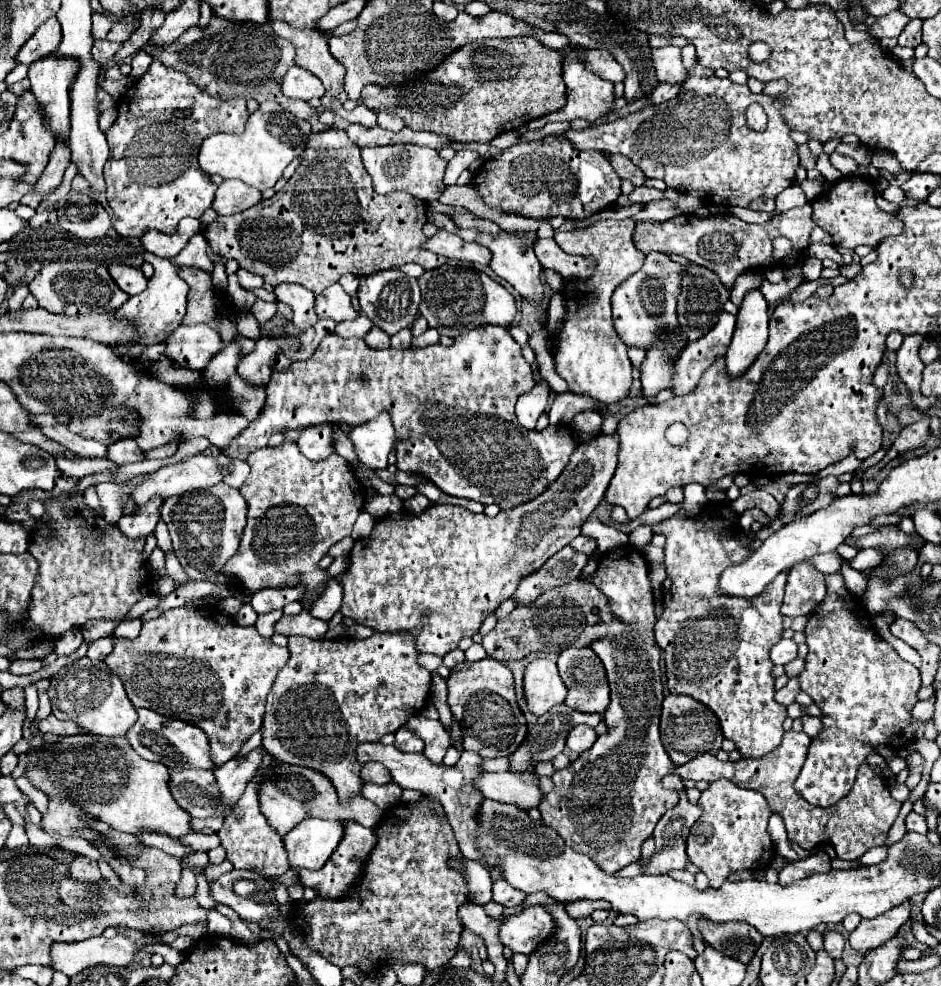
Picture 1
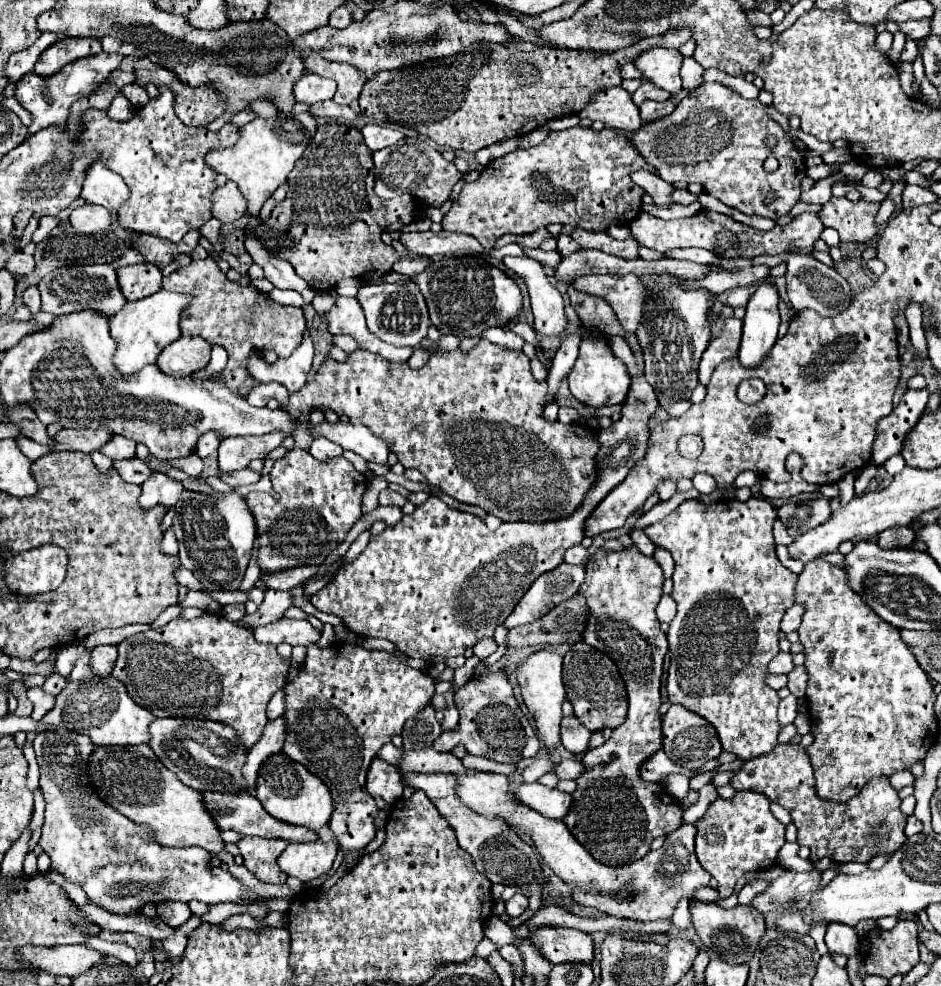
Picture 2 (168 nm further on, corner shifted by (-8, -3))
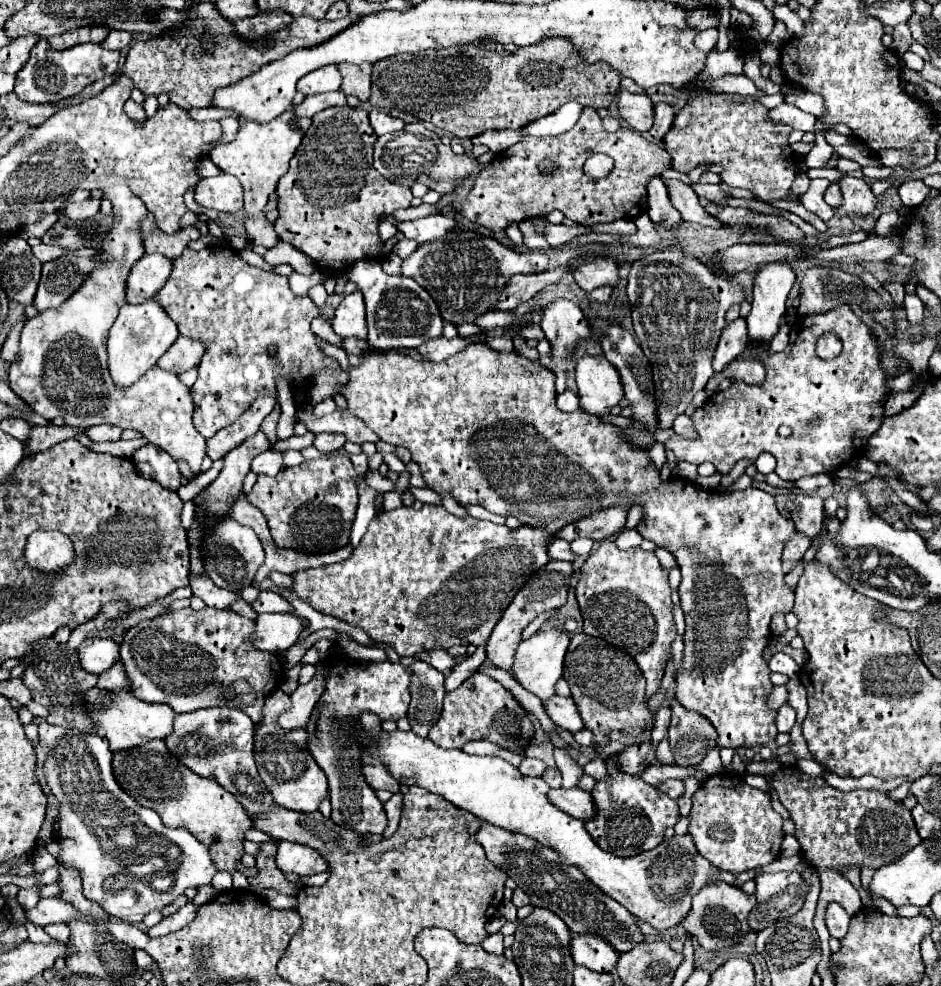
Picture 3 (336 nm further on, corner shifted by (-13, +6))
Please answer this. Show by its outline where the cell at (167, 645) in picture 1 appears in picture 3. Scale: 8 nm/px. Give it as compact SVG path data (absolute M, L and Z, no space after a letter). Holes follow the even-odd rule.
M190 607L166 611L164 615L140 621L128 629L120 645L120 657L132 685L132 693L148 703L166 703L176 713L198 711L204 707L222 707L224 697L220 687L232 685L236 679L246 679L256 691L254 705L242 711L254 723L262 719L266 695L270 695L284 679L282 663L276 655L254 649L248 639L254 633L254 621L240 617L232 609L206 607L194 611Z

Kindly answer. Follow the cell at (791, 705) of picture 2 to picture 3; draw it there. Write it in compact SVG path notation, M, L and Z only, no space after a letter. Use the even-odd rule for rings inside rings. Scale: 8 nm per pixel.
M782 705L778 715L776 715L776 727L778 727L778 733L790 733L792 727L796 723L796 713L794 709L790 709L788 705Z

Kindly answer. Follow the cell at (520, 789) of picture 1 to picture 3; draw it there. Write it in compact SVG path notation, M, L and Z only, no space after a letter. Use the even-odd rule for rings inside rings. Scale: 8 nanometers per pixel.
M578 787L550 789L550 801L564 813L572 815L574 819L588 821L588 817L592 817L592 795Z

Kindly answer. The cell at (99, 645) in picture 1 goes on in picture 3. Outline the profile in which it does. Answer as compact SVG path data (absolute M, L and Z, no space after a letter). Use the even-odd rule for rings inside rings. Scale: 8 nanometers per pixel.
M92 637L92 639L84 639L82 645L78 647L78 657L80 657L80 665L86 673L104 673L108 671L118 659L118 643L110 641L110 639L100 639L100 637Z

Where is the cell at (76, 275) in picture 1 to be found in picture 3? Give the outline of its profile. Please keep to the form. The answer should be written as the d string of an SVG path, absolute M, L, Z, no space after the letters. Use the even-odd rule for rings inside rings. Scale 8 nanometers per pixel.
M74 255L44 263L38 291L34 295L34 307L38 311L60 307L84 283L94 267L96 261Z

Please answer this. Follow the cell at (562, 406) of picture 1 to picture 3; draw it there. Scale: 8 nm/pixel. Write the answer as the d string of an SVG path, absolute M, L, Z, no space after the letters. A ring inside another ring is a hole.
M568 389L556 397L556 405L558 405L560 411L576 411L576 409L580 409L578 395L572 393L572 391L568 391Z

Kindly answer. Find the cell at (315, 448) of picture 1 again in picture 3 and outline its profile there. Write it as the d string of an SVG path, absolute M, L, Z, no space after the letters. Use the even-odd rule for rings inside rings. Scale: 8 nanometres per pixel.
M318 433L314 447L322 453L330 453L330 451L340 449L344 443L346 443L346 437L342 433L340 435L338 433Z

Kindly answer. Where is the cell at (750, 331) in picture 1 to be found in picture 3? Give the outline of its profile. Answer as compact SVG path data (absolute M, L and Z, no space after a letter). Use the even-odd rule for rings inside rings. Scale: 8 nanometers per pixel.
M766 263L756 271L752 311L746 317L748 335L754 343L768 343L778 333L778 327L786 315L786 299L794 283L796 283L796 273L788 263Z

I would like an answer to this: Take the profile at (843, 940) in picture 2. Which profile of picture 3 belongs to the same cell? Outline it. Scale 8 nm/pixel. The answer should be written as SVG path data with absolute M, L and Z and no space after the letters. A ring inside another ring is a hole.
M830 903L826 907L826 915L824 915L826 927L830 931L832 937L842 939L848 933L848 925L850 925L850 915L844 911L844 907L840 903Z

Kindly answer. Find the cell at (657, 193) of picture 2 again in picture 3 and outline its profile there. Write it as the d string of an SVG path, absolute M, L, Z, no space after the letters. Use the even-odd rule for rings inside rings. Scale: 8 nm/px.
M666 179L664 183L668 187L668 193L670 193L670 199L672 199L674 207L680 211L684 221L700 223L700 225L714 227L714 229L724 227L722 221L718 221L716 217L706 213L706 209L702 207L698 195L694 193L694 189L690 185L684 185L682 181L676 181L676 179Z

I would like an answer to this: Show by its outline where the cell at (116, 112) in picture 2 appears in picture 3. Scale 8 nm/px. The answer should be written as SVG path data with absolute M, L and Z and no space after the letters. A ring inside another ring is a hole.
M128 99L124 103L124 113L130 117L130 121L136 121L136 123L144 123L148 119L144 107L142 105L136 105L132 99Z

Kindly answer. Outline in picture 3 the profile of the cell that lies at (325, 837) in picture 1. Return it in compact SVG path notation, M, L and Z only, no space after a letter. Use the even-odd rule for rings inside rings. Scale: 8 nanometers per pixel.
M290 841L278 843L276 865L282 869L282 873L296 873L300 877L310 877L328 869L328 863L318 851Z

